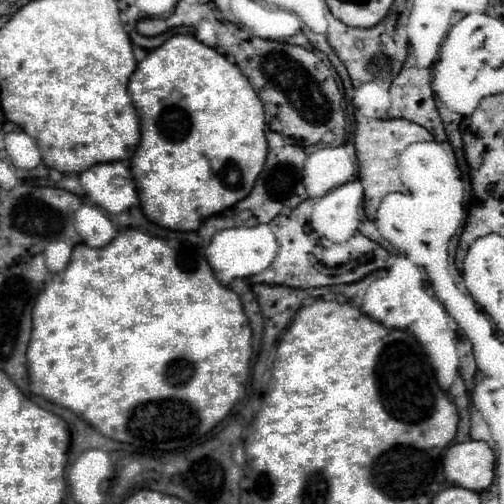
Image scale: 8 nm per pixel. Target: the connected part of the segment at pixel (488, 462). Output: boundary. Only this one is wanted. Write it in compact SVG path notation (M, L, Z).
M467 440L445 450L443 472L449 484L483 492L495 476L495 454L487 442Z

